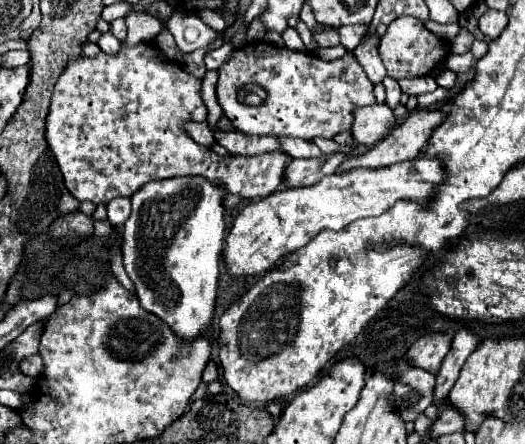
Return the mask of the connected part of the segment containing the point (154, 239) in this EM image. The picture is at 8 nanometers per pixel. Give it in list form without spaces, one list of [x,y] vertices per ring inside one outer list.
[[[195,177],[151,181],[131,197],[131,215],[123,225],[123,263],[127,265],[127,275],[135,285],[141,307],[165,321],[183,343],[203,335],[215,313],[219,277],[217,263],[225,241],[223,197],[225,191],[221,187],[211,187],[211,183],[203,183],[203,179]]]

